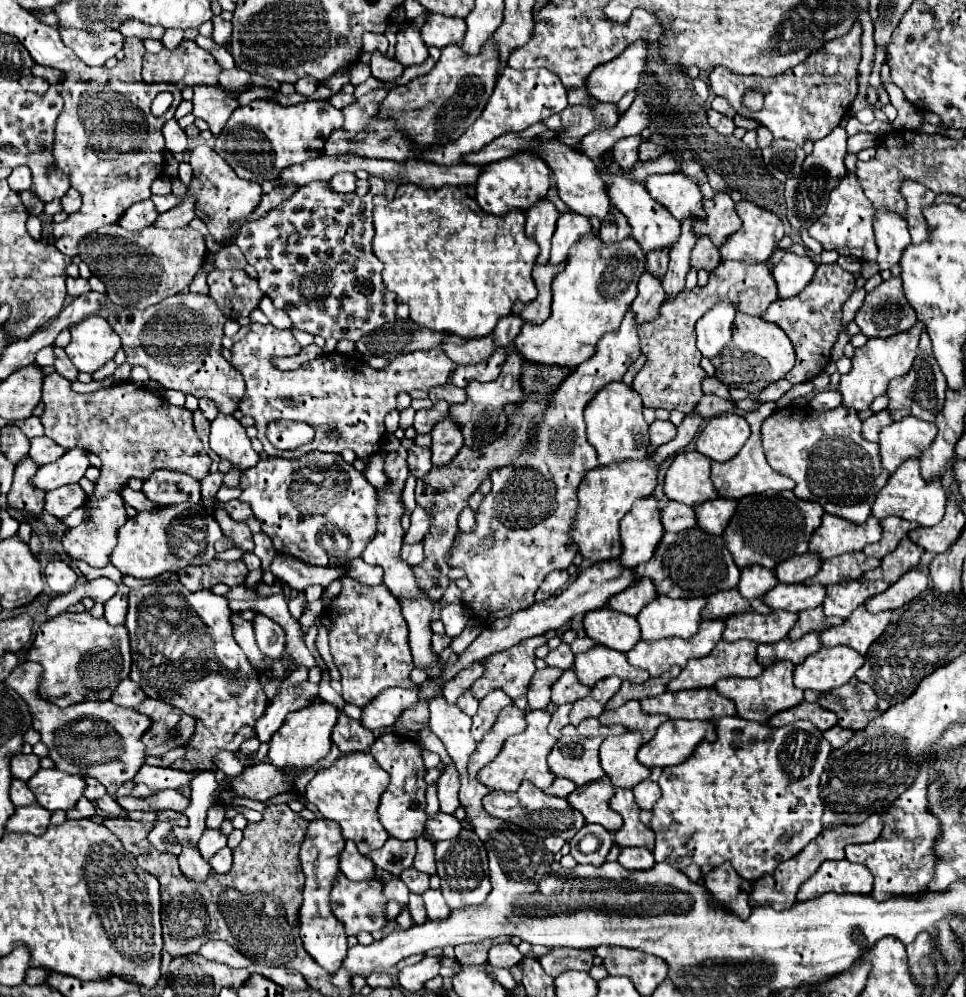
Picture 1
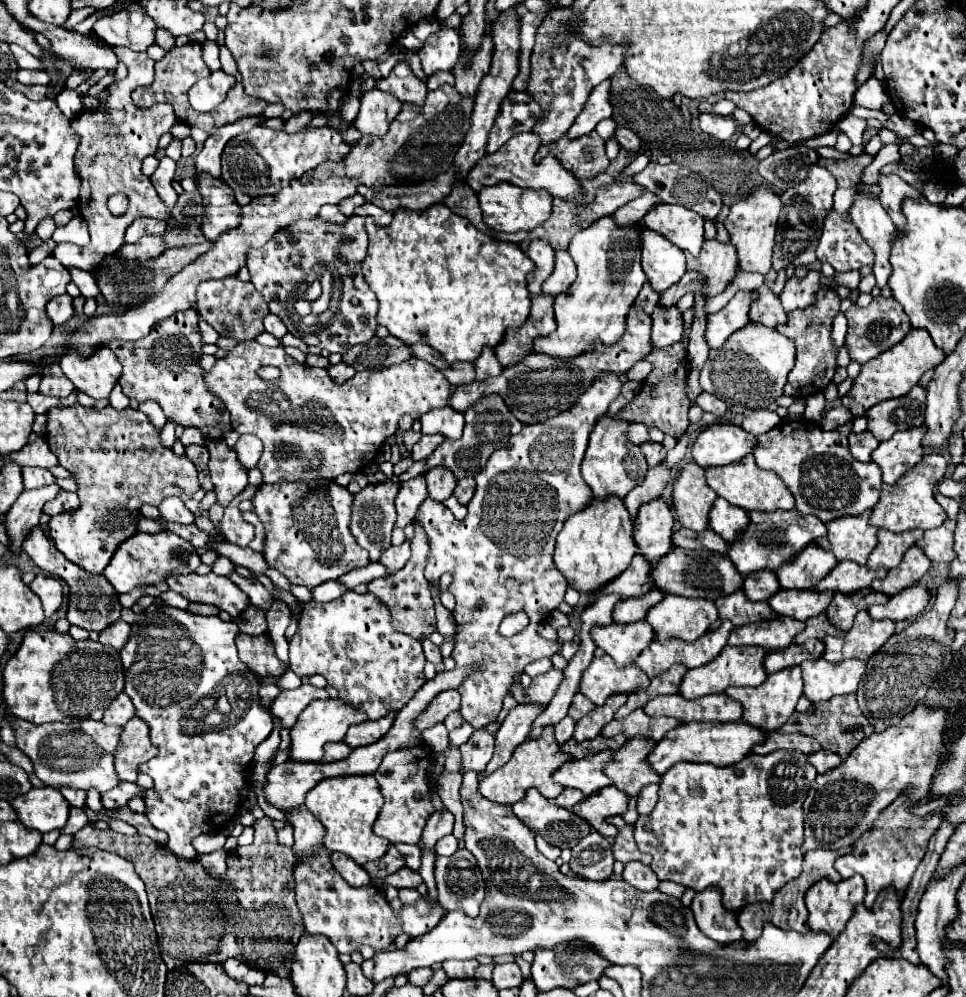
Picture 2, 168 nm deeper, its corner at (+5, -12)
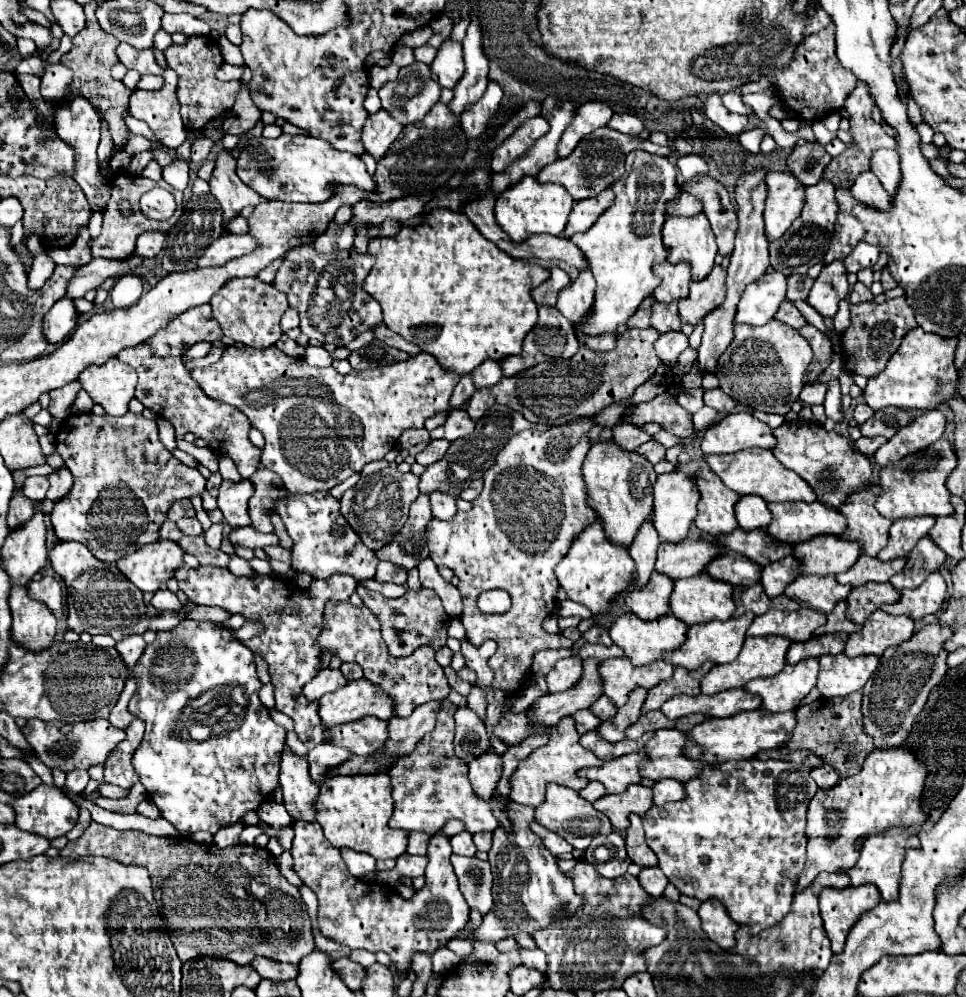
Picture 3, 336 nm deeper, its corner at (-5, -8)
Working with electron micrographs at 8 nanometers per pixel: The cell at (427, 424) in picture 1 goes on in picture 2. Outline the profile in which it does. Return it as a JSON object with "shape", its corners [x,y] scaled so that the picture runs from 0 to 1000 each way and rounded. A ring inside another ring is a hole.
{"shape":[[[437,436],[437,440],[427,448],[427,460],[429,462],[441,460],[458,442],[460,442],[458,436]]]}

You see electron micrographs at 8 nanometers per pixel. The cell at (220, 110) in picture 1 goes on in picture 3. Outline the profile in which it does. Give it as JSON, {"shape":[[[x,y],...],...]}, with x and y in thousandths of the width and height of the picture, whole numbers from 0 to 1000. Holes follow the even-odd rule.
{"shape":[[[228,149],[222,163],[224,163],[224,168],[222,168],[215,184],[217,184],[219,196],[228,204],[234,220],[248,214],[255,206],[267,206],[269,202],[275,202],[246,180],[244,159],[238,149]]]}

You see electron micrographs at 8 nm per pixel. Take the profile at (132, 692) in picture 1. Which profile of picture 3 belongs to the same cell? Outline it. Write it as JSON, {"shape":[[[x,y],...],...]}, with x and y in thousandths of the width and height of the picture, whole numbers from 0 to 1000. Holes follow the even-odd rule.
{"shape":[[[133,679],[133,687],[128,689],[122,705],[118,707],[118,711],[114,713],[114,719],[112,719],[112,723],[122,731],[130,731],[135,727],[135,723],[139,721],[139,717],[133,713],[133,703],[137,701],[139,693],[141,693],[141,683],[139,683],[139,679]]]}

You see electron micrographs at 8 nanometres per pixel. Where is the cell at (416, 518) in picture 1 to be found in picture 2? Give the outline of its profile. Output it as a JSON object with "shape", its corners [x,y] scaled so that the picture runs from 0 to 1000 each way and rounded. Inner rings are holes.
{"shape":[[[424,543],[416,545],[412,549],[398,551],[391,565],[395,565],[402,575],[410,575],[412,571],[416,571],[416,567],[420,567],[422,561],[424,561]]]}

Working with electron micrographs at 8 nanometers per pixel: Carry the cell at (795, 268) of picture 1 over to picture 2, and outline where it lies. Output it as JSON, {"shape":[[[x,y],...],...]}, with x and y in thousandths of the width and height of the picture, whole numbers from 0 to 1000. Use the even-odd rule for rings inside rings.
{"shape":[[[836,272],[832,280],[820,278],[814,282],[812,292],[807,294],[807,302],[816,314],[822,310],[834,310],[843,306],[843,294],[847,294],[847,290],[849,290],[849,272]]]}

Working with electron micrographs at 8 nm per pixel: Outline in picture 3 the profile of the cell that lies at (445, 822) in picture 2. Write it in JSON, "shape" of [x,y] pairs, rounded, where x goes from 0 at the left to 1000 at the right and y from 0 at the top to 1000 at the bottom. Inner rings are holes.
{"shape":[[[304,823],[304,874],[329,900],[329,930],[335,940],[362,952],[381,952],[385,956],[400,954],[410,974],[424,972],[431,954],[449,956],[455,944],[466,944],[480,932],[487,912],[474,892],[470,872],[466,868],[466,840],[458,834],[449,836],[443,846],[441,888],[431,898],[418,904],[412,896],[379,882],[369,882],[360,876],[352,854],[340,846],[329,825]]]}

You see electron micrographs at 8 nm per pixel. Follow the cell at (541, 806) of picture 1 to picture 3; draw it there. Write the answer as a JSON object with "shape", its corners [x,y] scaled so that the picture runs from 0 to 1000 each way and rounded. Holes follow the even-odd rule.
{"shape":[[[576,785],[565,789],[565,803],[555,809],[553,819],[559,827],[578,836],[584,842],[592,836],[634,836],[634,827],[629,819],[625,819],[625,815],[617,813],[607,801],[598,799],[594,791]]]}

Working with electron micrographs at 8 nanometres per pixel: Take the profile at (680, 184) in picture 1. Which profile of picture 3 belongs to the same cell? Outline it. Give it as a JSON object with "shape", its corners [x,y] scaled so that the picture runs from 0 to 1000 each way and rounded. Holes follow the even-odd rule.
{"shape":[[[729,214],[718,218],[689,216],[685,236],[692,248],[692,262],[714,262],[718,280],[727,280],[737,272],[743,248]]]}

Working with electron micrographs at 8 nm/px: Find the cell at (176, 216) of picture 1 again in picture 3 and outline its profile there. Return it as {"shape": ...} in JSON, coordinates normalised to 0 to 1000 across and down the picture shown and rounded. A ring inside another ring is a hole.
{"shape":[[[137,254],[135,258],[130,260],[122,260],[122,262],[116,262],[116,260],[95,260],[91,266],[83,268],[83,274],[79,274],[79,278],[75,280],[75,286],[70,286],[70,294],[68,298],[87,298],[89,292],[93,290],[101,290],[106,286],[106,282],[110,282],[112,278],[116,280],[122,280],[126,276],[133,276],[137,274],[137,270],[145,268],[149,264],[149,258]]]}

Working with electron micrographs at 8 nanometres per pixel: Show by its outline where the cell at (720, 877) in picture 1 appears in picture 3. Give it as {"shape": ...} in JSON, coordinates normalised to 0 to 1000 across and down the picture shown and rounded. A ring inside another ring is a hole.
{"shape":[[[733,902],[725,908],[723,918],[727,922],[727,932],[741,944],[747,952],[758,952],[762,948],[760,936],[766,930],[760,926],[752,914],[752,910],[743,902]]]}

